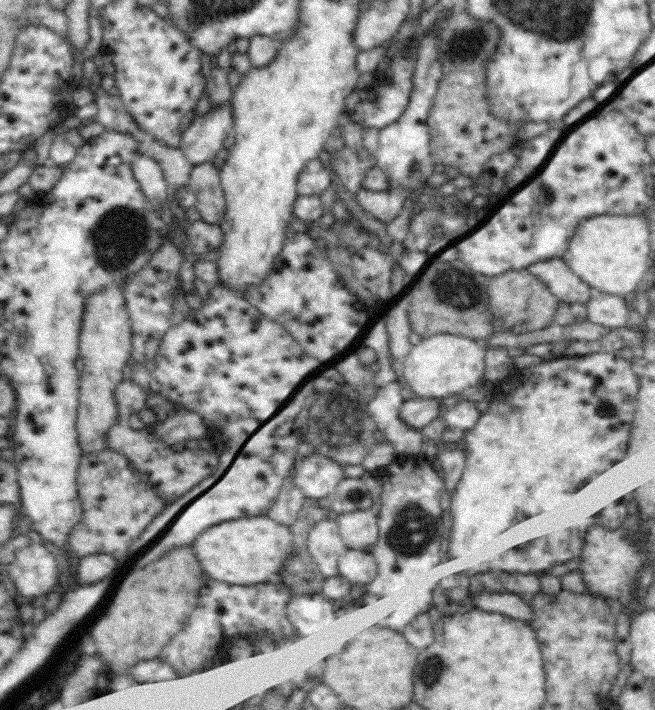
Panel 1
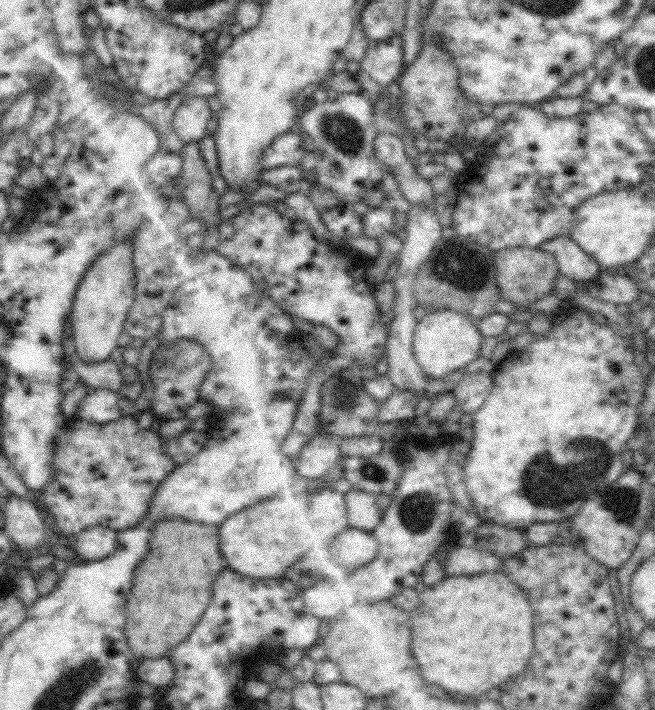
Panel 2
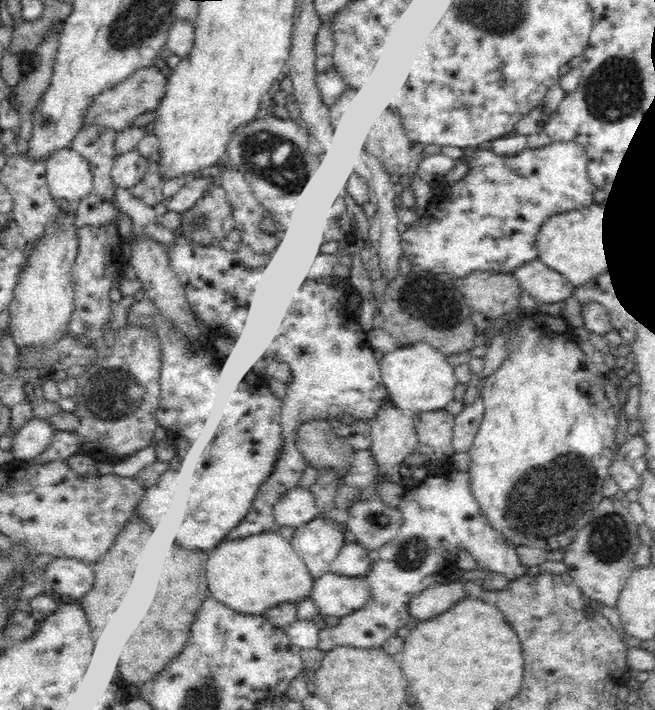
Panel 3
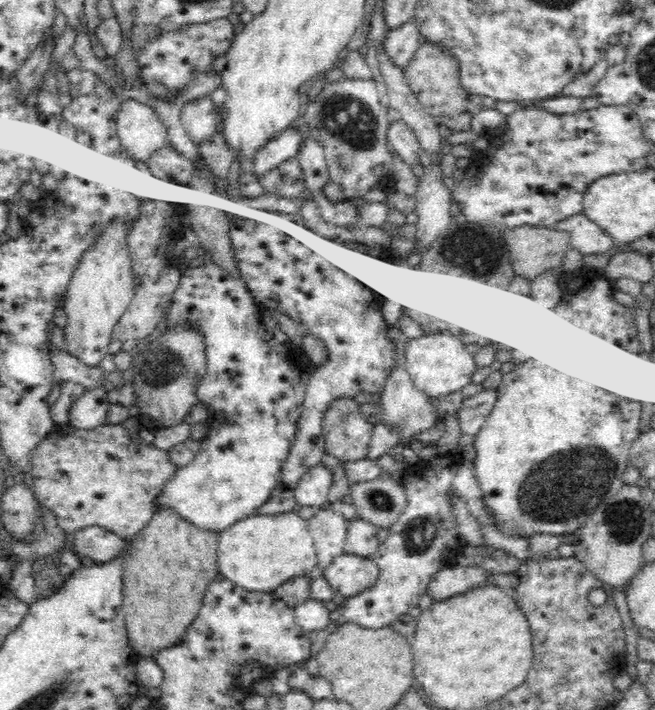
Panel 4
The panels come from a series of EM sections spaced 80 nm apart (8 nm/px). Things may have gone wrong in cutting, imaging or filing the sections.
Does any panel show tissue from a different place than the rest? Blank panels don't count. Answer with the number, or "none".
none

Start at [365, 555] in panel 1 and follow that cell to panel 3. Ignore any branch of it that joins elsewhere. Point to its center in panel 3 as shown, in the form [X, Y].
[337, 597]

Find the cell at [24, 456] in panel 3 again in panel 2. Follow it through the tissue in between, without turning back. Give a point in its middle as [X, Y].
[99, 406]

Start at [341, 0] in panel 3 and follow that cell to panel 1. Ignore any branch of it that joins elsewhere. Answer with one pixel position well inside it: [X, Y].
[378, 24]

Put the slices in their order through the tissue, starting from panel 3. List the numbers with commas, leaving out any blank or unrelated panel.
3, 4, 2, 1

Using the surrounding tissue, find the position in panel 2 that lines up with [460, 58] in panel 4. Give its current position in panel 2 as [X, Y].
[452, 69]

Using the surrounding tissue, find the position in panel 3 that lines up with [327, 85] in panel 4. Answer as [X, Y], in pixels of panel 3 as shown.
[253, 129]

